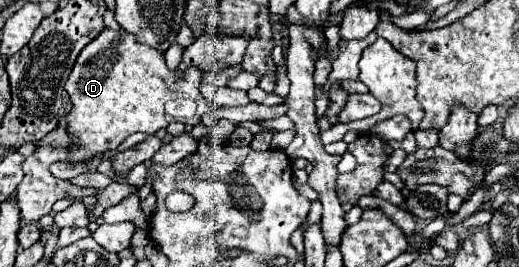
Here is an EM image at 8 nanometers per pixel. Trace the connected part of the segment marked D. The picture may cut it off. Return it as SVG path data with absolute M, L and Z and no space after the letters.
M105 27L79 53L65 83L65 91L73 103L67 115L67 131L79 139L79 151L75 151L69 161L77 163L97 153L113 151L131 133L143 131L153 135L171 121L195 125L197 115L211 111L199 91L201 75L197 67L187 67L185 73L179 69L171 71L165 63L165 53L139 43L135 35L123 29L115 31Z

